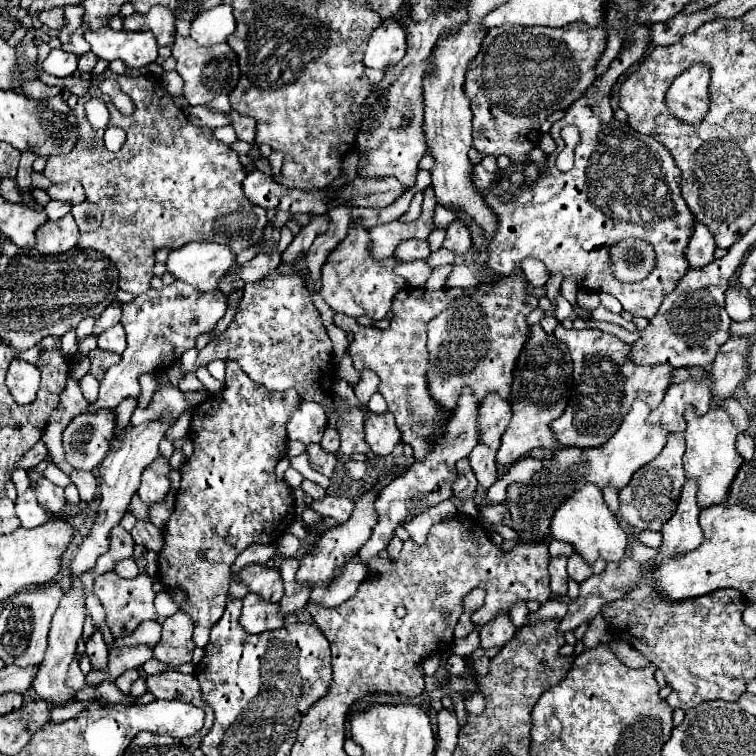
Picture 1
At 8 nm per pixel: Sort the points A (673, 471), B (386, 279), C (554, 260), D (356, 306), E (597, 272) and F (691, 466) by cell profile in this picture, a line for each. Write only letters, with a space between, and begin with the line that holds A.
A
B D
C E
F

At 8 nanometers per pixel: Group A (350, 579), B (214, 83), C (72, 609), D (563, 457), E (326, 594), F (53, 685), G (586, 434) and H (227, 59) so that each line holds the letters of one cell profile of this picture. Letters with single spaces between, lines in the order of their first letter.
A E
B H
C F
D
G

